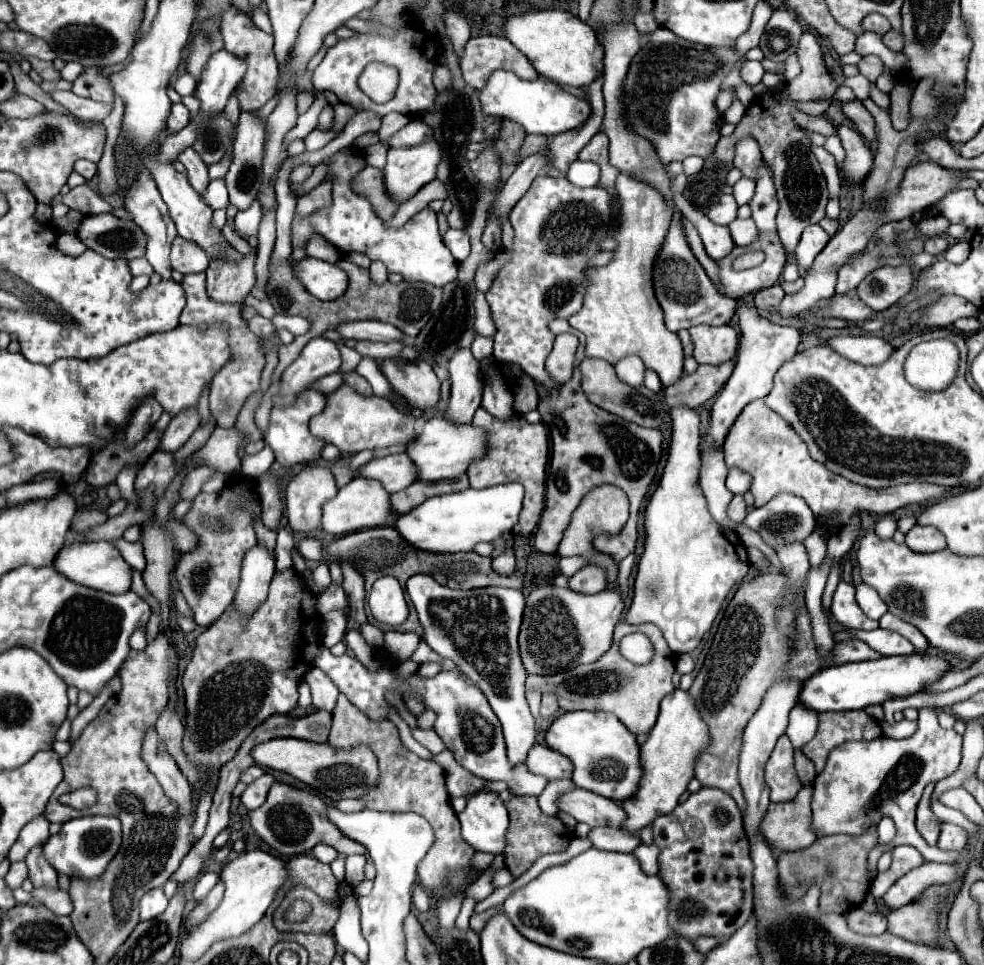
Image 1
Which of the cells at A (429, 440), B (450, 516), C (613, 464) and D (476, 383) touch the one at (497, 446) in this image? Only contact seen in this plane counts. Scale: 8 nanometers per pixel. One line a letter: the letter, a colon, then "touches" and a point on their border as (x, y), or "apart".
A: touches (488, 444)
B: touches (507, 483)
C: touches (545, 475)
D: touches (474, 412)

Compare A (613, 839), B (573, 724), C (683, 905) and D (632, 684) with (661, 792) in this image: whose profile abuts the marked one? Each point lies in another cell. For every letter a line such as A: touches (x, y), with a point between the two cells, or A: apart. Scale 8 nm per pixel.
A: touches (628, 830)
B: touches (640, 778)
C: touches (664, 814)
D: touches (659, 709)

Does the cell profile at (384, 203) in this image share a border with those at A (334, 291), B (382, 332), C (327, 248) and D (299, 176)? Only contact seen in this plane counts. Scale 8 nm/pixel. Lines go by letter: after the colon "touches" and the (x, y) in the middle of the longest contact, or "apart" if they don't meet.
A: apart
B: apart
C: apart
D: apart

